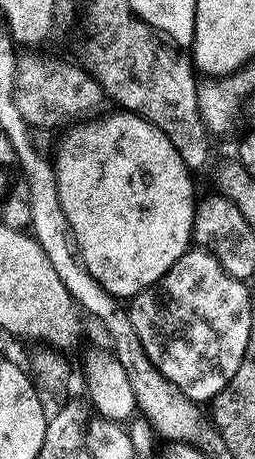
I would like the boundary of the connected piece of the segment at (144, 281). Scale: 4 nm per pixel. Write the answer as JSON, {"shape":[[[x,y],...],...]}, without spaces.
{"shape":[[[118,111],[119,113],[115,113],[112,115],[111,118],[108,119],[108,121],[91,121],[88,120],[86,123],[88,125],[83,125],[80,127],[80,129],[75,129],[72,131],[71,134],[68,135],[67,138],[64,139],[63,142],[59,145],[59,154],[53,157],[53,164],[55,168],[56,177],[59,184],[59,195],[60,195],[60,203],[64,209],[65,217],[68,219],[68,227],[70,229],[70,233],[73,238],[73,245],[74,248],[77,250],[78,256],[82,260],[82,265],[84,268],[87,269],[89,275],[93,277],[93,279],[99,281],[100,287],[104,289],[104,291],[109,292],[112,294],[112,296],[116,299],[130,299],[135,296],[135,294],[140,293],[142,289],[147,289],[150,285],[155,285],[162,279],[162,277],[165,275],[165,271],[169,271],[169,267],[173,267],[173,263],[177,263],[177,259],[181,259],[181,255],[185,252],[187,252],[189,246],[192,244],[193,241],[193,230],[195,228],[195,206],[197,204],[197,196],[195,197],[195,185],[193,182],[191,182],[192,174],[189,172],[187,165],[182,161],[181,155],[178,154],[177,148],[173,145],[173,143],[170,142],[170,139],[168,139],[161,130],[157,128],[152,128],[150,130],[151,132],[151,153],[149,150],[146,149],[145,146],[143,146],[143,129],[144,126],[141,124],[141,118],[139,114],[133,113],[130,111]]]}

